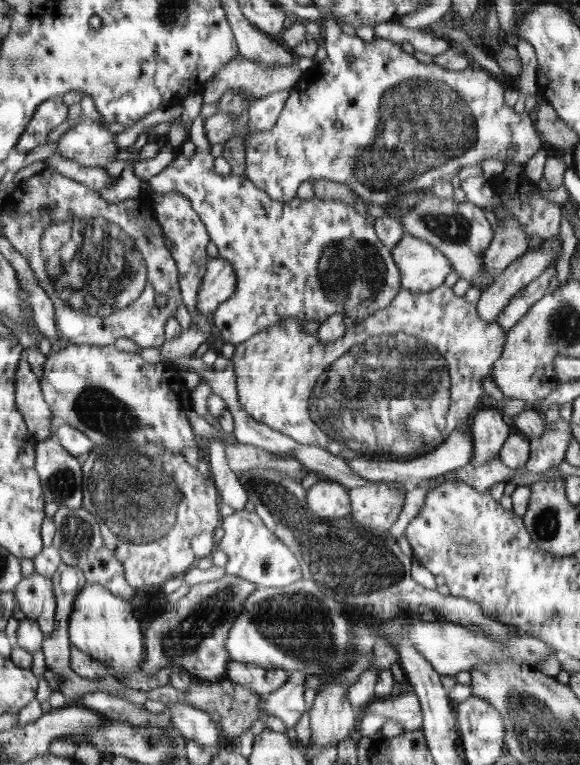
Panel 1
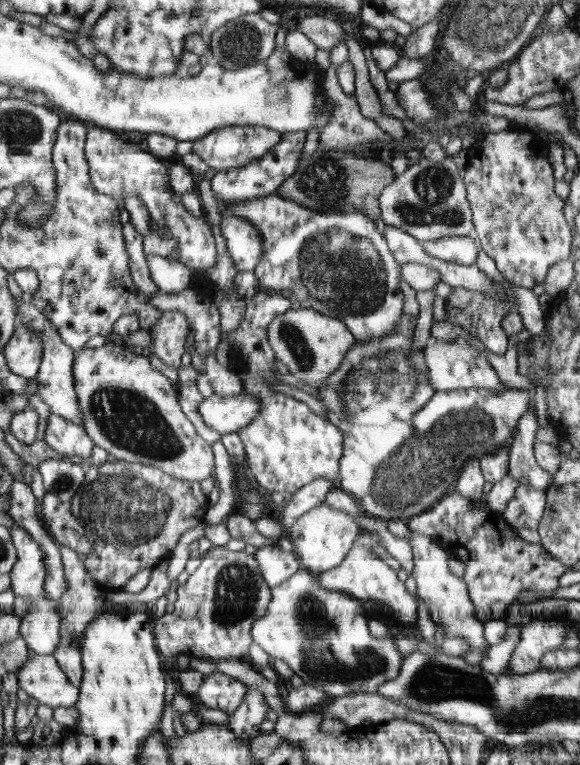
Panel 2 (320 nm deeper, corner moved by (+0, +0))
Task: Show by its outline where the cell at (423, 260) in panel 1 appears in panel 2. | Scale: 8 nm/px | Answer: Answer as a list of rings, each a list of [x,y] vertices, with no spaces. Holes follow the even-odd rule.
[[[451,236],[428,240],[425,251],[434,258],[463,265],[474,265],[480,247],[476,237]]]

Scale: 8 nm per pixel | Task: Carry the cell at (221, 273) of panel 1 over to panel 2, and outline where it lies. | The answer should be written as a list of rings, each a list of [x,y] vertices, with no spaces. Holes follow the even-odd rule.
[[[226,217],[221,229],[237,271],[254,271],[261,260],[263,247],[263,238],[255,224],[242,217]]]

